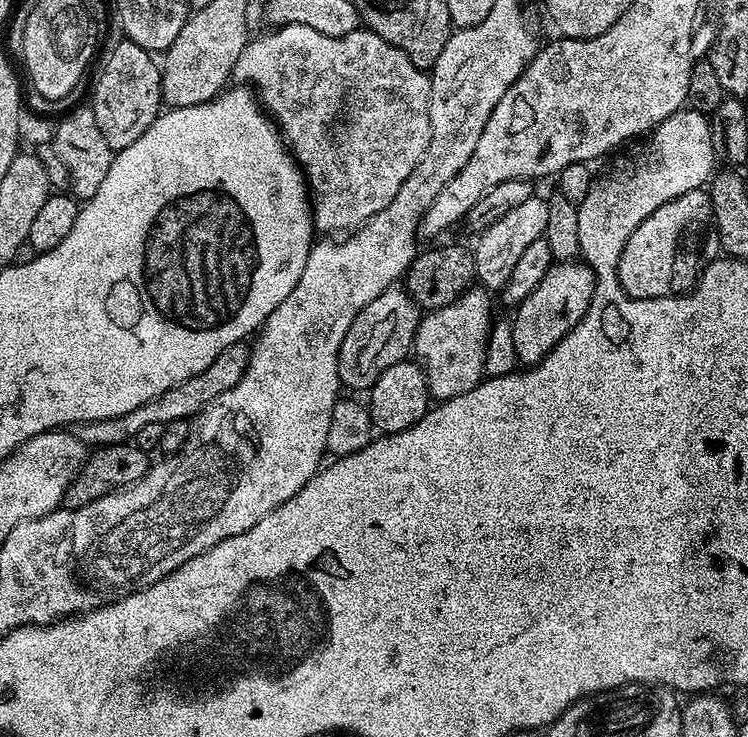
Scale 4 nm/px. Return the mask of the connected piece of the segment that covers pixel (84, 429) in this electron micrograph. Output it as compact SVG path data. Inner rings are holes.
M241 342L234 346L226 346L226 350L222 350L222 354L218 354L218 358L214 358L214 362L206 366L202 374L194 374L194 378L186 378L186 382L178 382L178 386L170 386L166 394L158 394L158 398L138 406L138 410L130 410L130 414L122 414L116 420L86 422L75 429L75 434L86 446L105 448L111 444L127 444L135 441L138 430L151 426L153 422L166 425L179 420L191 421L192 417L197 416L207 404L214 402L218 394L226 394L230 386L238 384L238 378L242 378L248 365L249 355L250 348L247 343Z

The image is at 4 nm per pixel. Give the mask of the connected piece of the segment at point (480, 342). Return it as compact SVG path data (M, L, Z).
M473 286L463 292L450 306L421 315L417 326L414 356L426 374L428 395L433 401L458 398L466 390L474 390L485 379L489 336L492 333L492 300L483 287Z

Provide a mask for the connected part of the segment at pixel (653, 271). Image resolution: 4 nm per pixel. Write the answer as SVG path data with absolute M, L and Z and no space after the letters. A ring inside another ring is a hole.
M707 191L681 192L684 192L681 196L673 195L660 202L645 220L643 217L637 223L634 234L630 234L616 267L620 289L627 296L666 298L691 292L704 273L708 244L713 250L719 249L720 240L713 232L712 203Z

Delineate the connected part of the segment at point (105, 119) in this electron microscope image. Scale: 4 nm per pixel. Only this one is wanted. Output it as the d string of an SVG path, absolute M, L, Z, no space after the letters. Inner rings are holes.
M121 39L121 44L116 44L104 56L100 65L97 63L96 77L92 80L92 100L90 107L94 110L94 118L98 118L98 130L102 130L102 138L113 148L119 150L130 146L146 134L146 130L156 121L162 111L162 97L160 95L160 70L161 65L154 61L153 53L147 52L142 46L138 46L132 40Z

